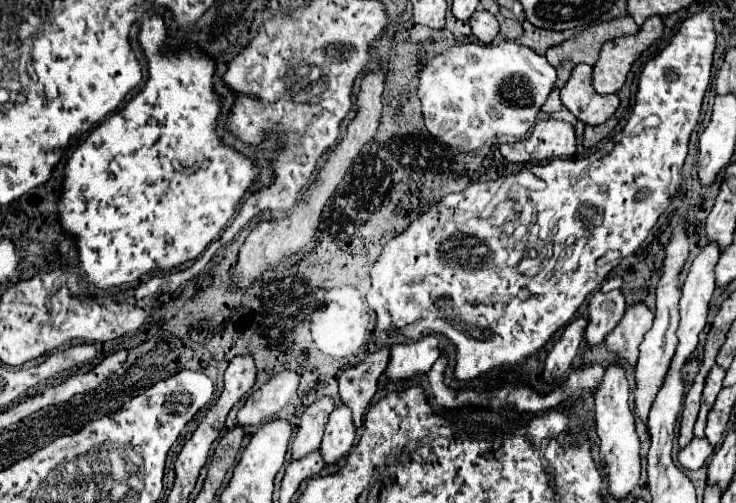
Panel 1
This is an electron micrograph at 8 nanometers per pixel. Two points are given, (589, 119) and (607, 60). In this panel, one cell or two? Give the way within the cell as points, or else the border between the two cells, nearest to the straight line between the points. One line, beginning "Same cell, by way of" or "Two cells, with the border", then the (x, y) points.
Two cells, with the border (592, 66), (591, 84), (594, 88), (594, 91), (596, 93), (599, 93), (600, 95), (616, 94)

